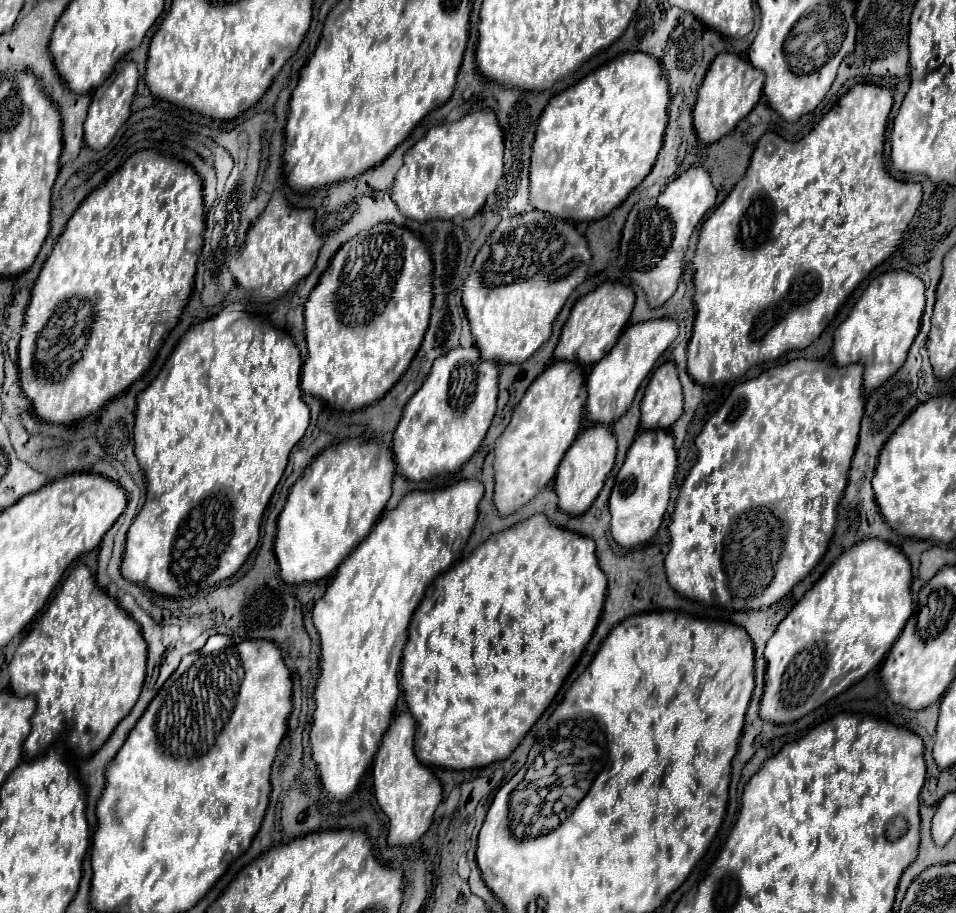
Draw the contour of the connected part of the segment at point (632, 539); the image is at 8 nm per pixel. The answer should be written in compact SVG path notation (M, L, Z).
M642 430L636 436L626 454L626 462L616 476L608 502L612 514L610 522L612 538L620 546L624 548L638 546L656 534L662 516L668 508L670 486L674 482L676 466L678 466L678 454L674 448L674 438L668 430Z

